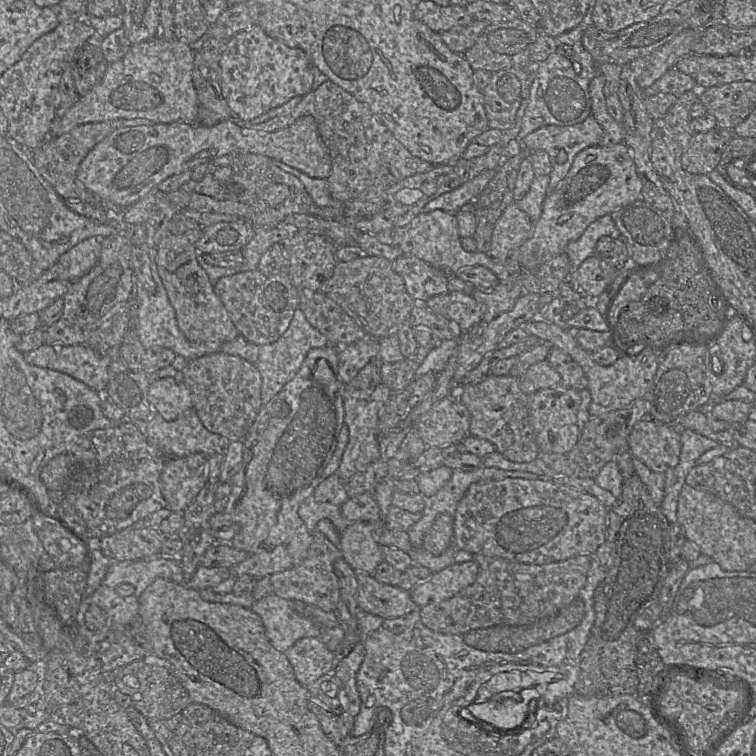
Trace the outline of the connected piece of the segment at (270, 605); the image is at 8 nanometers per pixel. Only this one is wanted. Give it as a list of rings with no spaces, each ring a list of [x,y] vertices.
[[[213,588],[202,589],[200,590],[200,594],[201,597],[208,602],[240,605],[245,608],[249,608],[258,614],[263,621],[269,642],[280,652],[285,653],[301,638],[320,637],[319,628],[312,621],[301,615],[295,608],[293,608],[293,602],[290,599],[280,597],[274,592],[265,596],[261,600],[255,600],[252,595],[238,596],[233,592],[216,593]]]

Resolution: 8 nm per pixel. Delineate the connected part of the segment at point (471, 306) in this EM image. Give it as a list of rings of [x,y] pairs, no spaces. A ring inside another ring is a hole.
[[[448,292],[432,297],[426,307],[457,323],[463,333],[483,321],[482,305],[471,295]]]

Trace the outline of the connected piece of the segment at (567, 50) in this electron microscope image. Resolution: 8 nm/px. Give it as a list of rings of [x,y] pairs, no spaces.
[[[589,5],[577,27],[555,37],[556,51],[537,64],[536,75],[530,87],[529,102],[516,138],[519,143],[528,134],[543,126],[573,126],[592,114],[589,83],[600,72],[591,55],[583,47],[582,37],[585,30],[593,26],[593,10]]]

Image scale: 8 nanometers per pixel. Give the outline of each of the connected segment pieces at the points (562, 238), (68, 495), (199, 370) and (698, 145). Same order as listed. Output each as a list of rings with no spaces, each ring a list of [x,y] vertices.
[[[625,144],[582,150],[576,155],[567,176],[546,196],[532,236],[519,247],[519,263],[527,269],[538,268],[564,253],[567,244],[577,240],[597,218],[631,205],[640,197],[641,180]]]
[[[125,416],[124,421],[115,427],[92,430],[72,444],[67,452],[77,459],[76,471],[59,499],[55,499],[56,518],[88,543],[128,528],[145,516],[166,507],[160,488],[160,475],[166,457],[148,441],[130,418]]]
[[[210,353],[189,361],[181,371],[181,377],[190,390],[192,406],[205,427],[229,441],[243,441],[262,407],[262,377],[255,364],[236,355]]]
[[[719,127],[695,134],[682,155],[683,169],[691,174],[709,175],[718,166],[733,137],[733,130]]]

